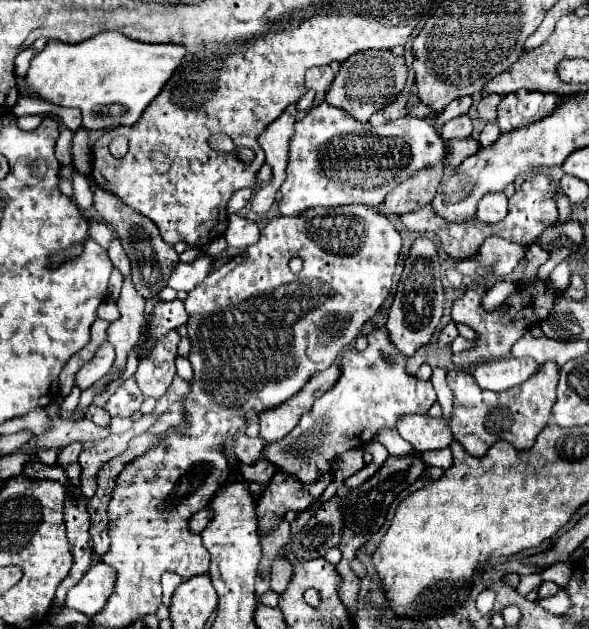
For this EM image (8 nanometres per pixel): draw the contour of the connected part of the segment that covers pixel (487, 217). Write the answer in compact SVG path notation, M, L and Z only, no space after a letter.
M484 195L478 207L478 219L484 223L498 223L506 217L508 211L508 199L506 195Z

